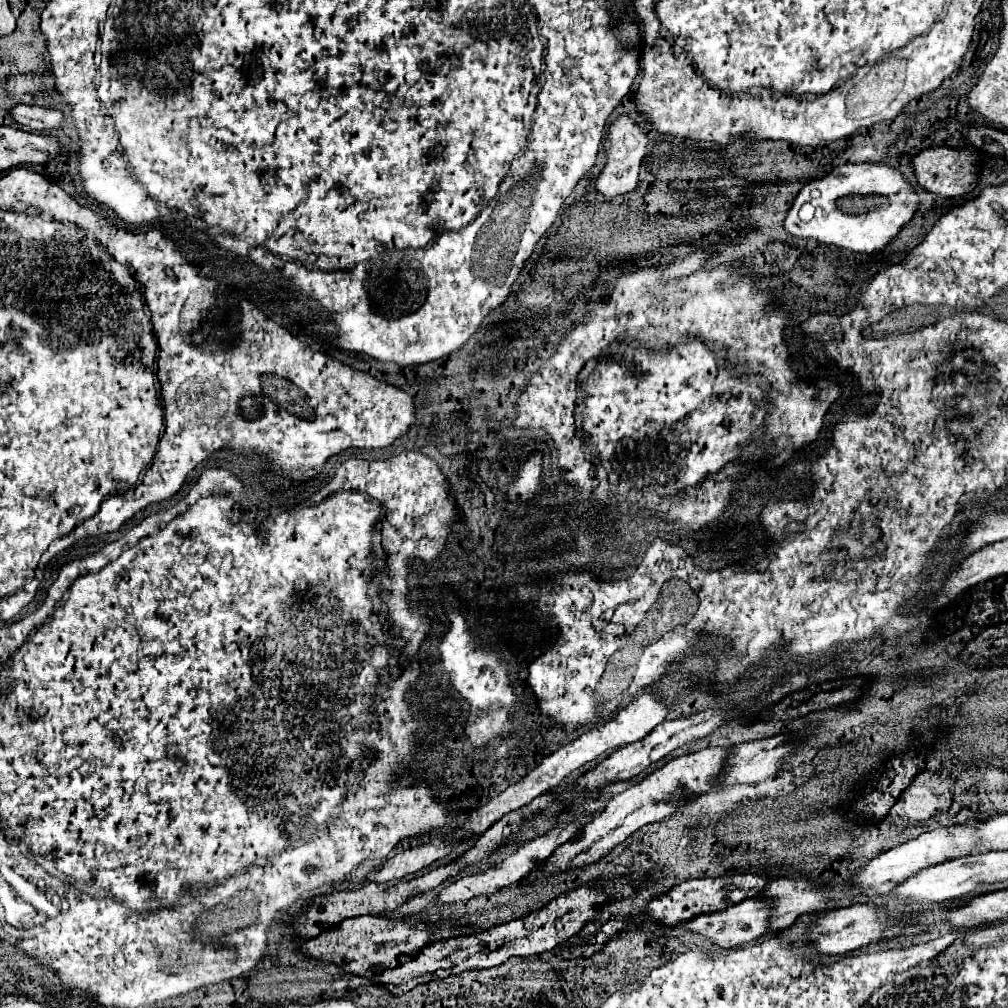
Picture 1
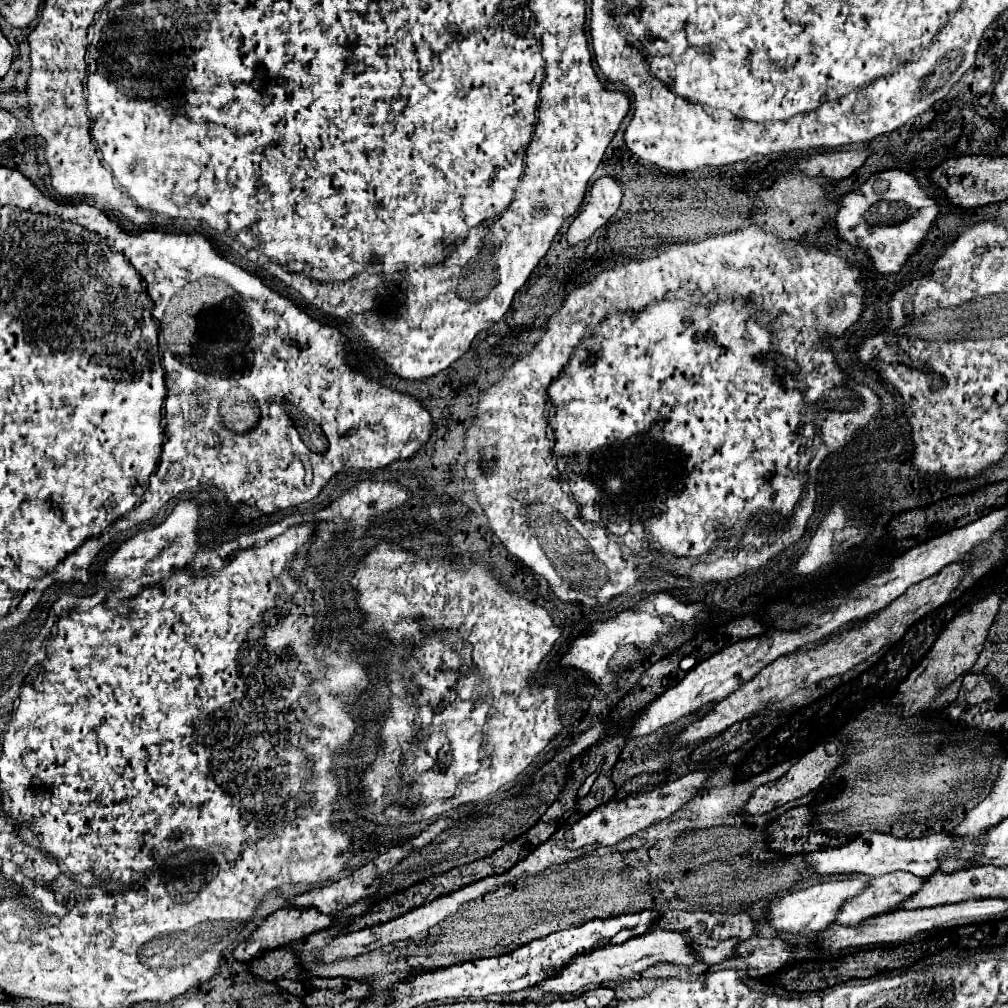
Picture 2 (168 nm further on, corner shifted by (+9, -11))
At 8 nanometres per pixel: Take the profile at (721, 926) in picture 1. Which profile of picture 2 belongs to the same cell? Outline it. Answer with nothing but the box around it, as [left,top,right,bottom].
[540,931,702,995]

